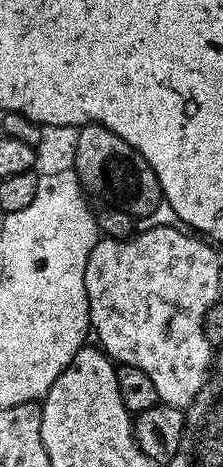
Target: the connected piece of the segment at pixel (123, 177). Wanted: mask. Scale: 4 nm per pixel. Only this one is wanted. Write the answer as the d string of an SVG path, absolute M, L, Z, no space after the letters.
M83 124L78 128L74 173L91 197L99 196L107 205L127 212L131 218L148 216L162 201L162 187L148 162L120 134L102 124Z

